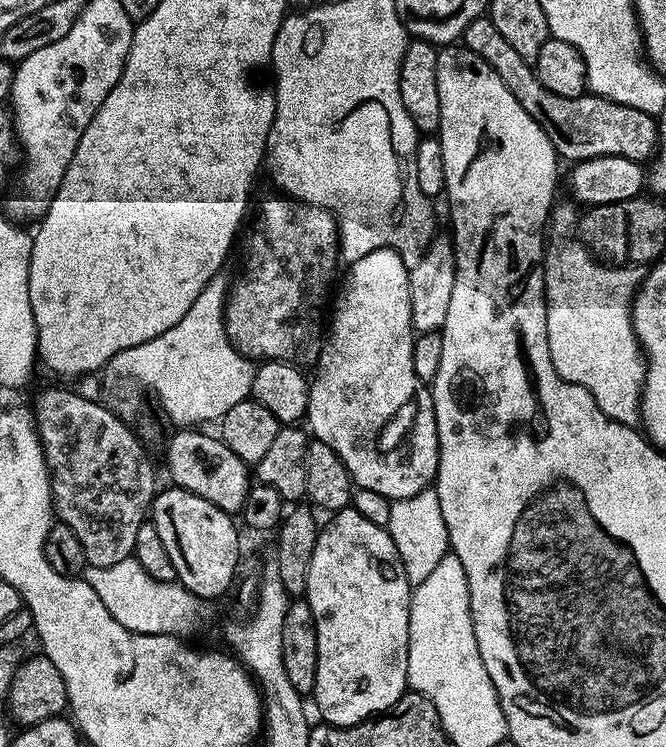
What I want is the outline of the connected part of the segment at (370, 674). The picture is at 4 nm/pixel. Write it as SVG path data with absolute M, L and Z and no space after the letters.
M351 506L335 513L329 520L332 521L325 528L323 525L316 533L314 558L310 558L308 591L306 593L306 599L314 614L314 622L318 630L318 674L316 675L314 701L316 700L316 708L320 711L319 719L323 723L333 724L336 728L349 728L362 723L363 720L370 720L374 716L391 710L408 688L408 631L410 630L413 585L408 583L406 570L402 566L402 558L398 558L398 550L394 546L387 528L374 526L374 522L366 522L366 518L362 518L362 514L358 514L358 510Z

